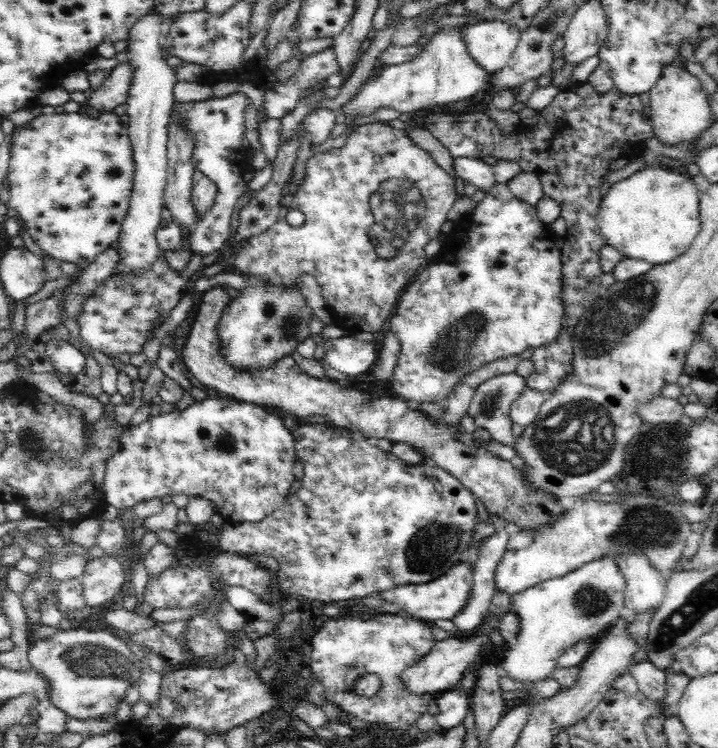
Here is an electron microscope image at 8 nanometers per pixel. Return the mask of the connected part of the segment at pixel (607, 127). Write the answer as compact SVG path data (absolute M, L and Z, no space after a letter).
M575 82L569 87L558 92L554 100L539 112L536 127L521 127L518 130L506 133L502 131L490 116L480 106L474 111L456 114L449 113L446 109L429 110L424 120L425 129L430 132L448 151L453 158L492 156L504 160L516 162L521 170L536 174L540 180L543 193L553 198L560 207L560 216L567 222L567 233L559 242L562 276L560 276L560 294L562 299L562 318L560 318L560 330L554 342L533 348L529 359L534 363L534 370L525 379L525 384L542 393L545 399L551 397L554 389L570 372L572 362L572 336L573 328L578 324L578 318L586 312L586 308L594 302L602 289L600 278L601 269L600 252L607 245L602 232L597 225L597 214L600 200L600 188L602 177L609 173L609 167L620 158L635 157L642 153L642 146L653 137L653 128L649 124L649 118L643 116L642 103L638 95L627 95L616 88L608 92L598 92L588 82Z

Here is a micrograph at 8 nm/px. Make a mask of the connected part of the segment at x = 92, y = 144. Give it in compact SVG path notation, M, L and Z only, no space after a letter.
M104 112L99 118L72 114L41 114L14 134L6 189L10 191L8 209L16 210L34 242L60 261L75 264L83 270L116 244L128 207L133 186L133 151L126 126L114 112Z

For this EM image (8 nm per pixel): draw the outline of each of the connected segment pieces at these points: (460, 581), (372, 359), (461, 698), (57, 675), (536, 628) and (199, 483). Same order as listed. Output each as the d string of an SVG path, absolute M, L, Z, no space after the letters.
M460 560L460 562L454 562L454 566L450 570L446 570L442 577L436 578L434 581L426 582L426 584L398 586L398 588L380 593L380 596L390 604L396 604L400 609L408 612L413 618L429 623L436 620L453 621L466 608L466 604L472 596L474 567L474 563Z
M352 332L340 336L340 338L332 338L327 340L325 345L325 361L334 367L334 370L342 372L348 376L358 376L364 374L373 368L377 361L376 348L372 342L360 341L352 336Z
M443 691L437 698L438 715L435 722L439 731L448 731L464 722L466 711L470 705L470 695L467 692Z
M60 629L49 638L37 639L28 650L32 670L48 681L46 696L63 710L68 717L78 720L107 718L116 712L116 704L124 698L124 690L130 684L137 685L140 664L137 654L127 642L112 634L83 629Z
M608 555L593 560L562 577L552 578L519 594L514 594L511 597L510 612L519 619L521 630L516 638L506 641L501 672L518 682L536 682L548 678L555 670L555 661L565 652L566 648L576 642L594 637L602 631L610 630L614 621L625 614L623 601L625 590L626 579L615 557Z
M206 397L182 410L175 408L168 414L146 419L120 435L120 450L107 460L103 480L105 502L118 509L166 494L186 494L210 499L215 512L224 520L258 522L278 510L295 480L292 473L297 461L294 435L284 425L280 412L250 402Z

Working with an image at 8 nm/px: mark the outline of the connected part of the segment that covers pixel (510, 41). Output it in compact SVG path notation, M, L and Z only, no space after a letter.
M501 20L466 24L463 30L470 56L490 74L502 70L507 64L521 37L517 26Z

